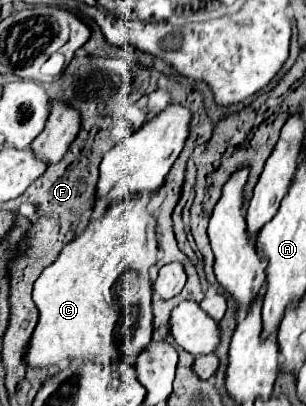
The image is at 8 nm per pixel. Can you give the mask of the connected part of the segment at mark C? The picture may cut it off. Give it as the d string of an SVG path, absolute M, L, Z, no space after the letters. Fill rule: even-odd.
M150 195L128 197L104 211L100 219L92 219L82 235L76 235L68 243L60 257L42 271L42 277L34 283L34 303L38 307L38 325L26 345L22 361L34 369L58 365L64 359L92 361L98 365L112 365L122 357L136 359L152 341L152 289L150 289L150 265L156 263L156 221L146 211Z

